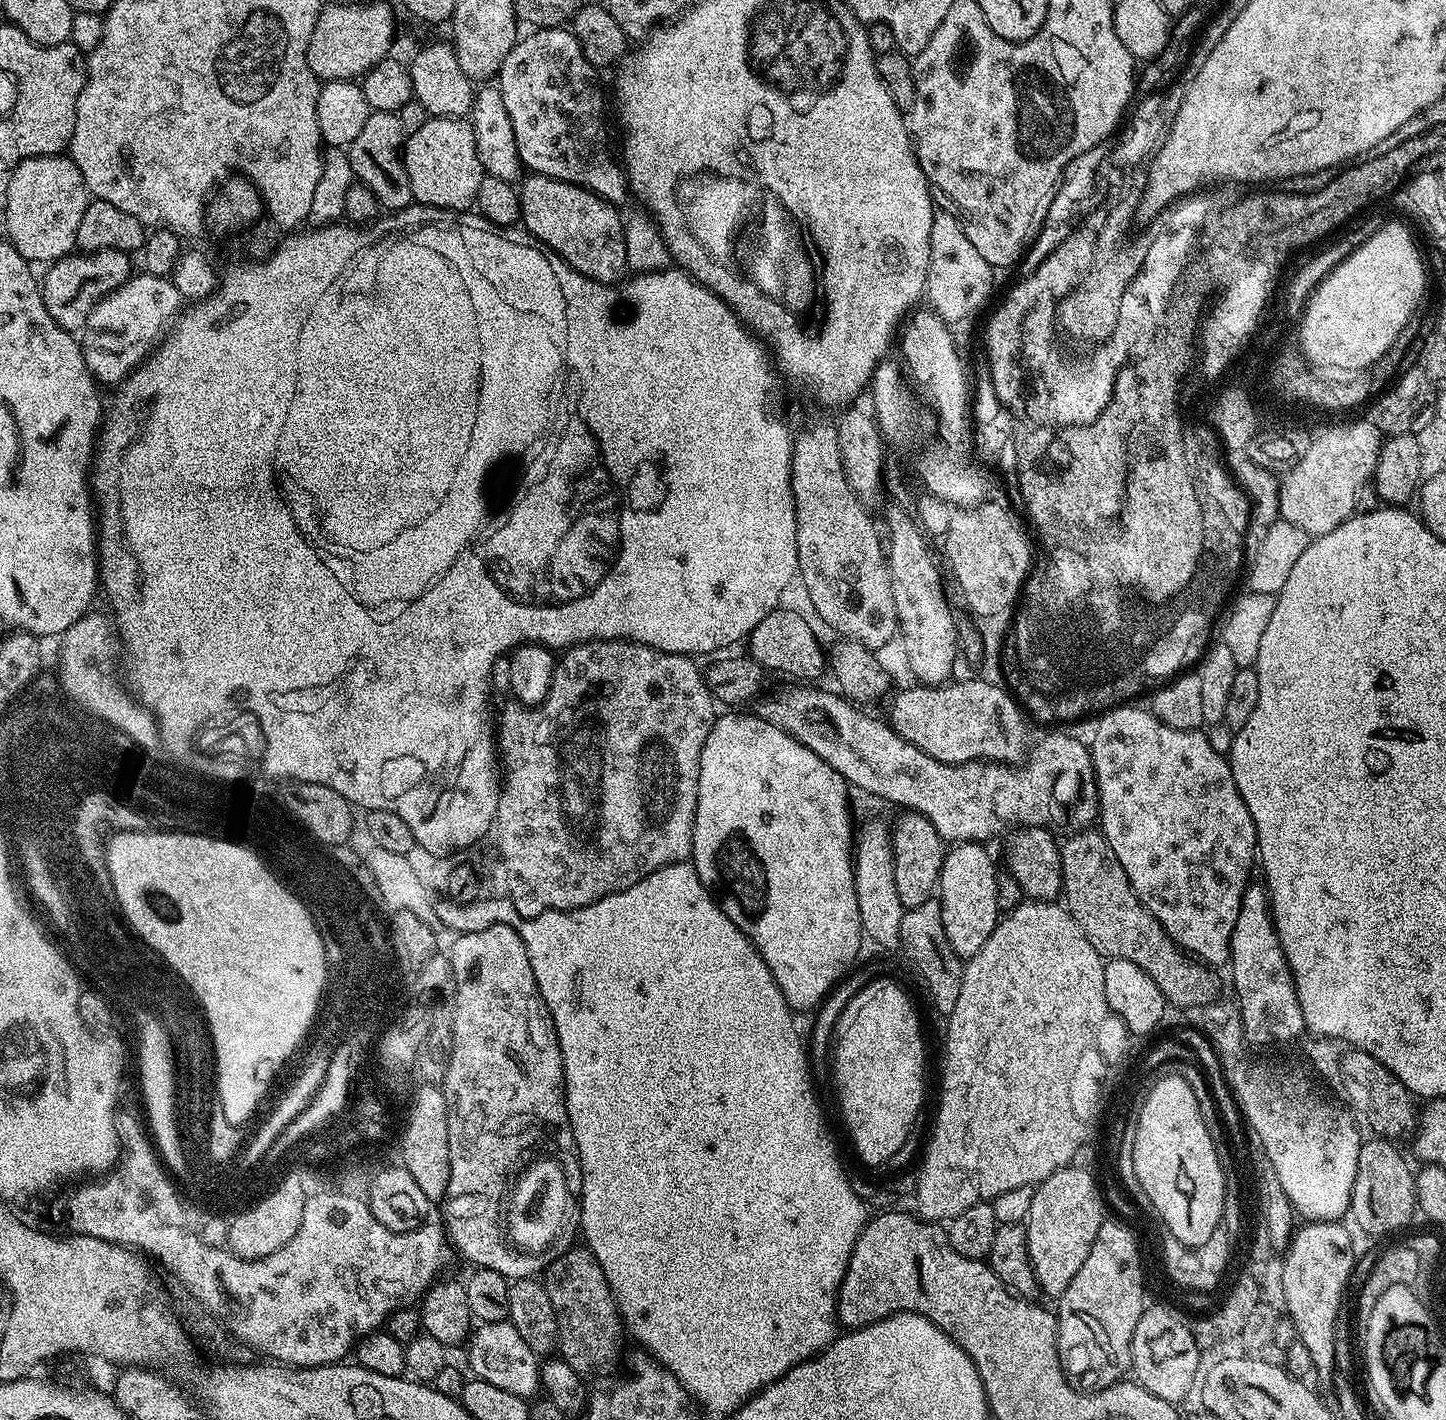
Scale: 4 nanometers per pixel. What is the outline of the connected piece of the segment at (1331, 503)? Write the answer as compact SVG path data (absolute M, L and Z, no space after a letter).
M1364 418L1316 432L1309 449L1280 480L1280 519L1298 526L1298 530L1306 530L1309 538L1330 534L1330 530L1357 511L1356 499L1364 483L1367 485L1373 479L1381 445L1381 432Z

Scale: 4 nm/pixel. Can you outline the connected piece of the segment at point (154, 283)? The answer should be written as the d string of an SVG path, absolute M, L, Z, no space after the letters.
M146 271L130 276L118 290L97 300L82 329L84 360L96 381L101 385L119 386L135 372L181 315L180 304L182 297L172 279Z

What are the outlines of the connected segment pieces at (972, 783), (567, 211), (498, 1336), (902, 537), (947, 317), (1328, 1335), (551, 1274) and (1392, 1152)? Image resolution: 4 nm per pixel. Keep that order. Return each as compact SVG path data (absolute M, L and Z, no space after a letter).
M820 686L788 687L792 688L782 689L777 696L761 695L754 704L755 715L778 726L778 730L793 736L802 746L814 750L814 754L847 780L853 789L861 788L880 800L889 800L897 804L897 809L922 814L930 826L938 830L941 840L949 845L988 842L991 836L1007 833L1013 826L1051 829L1052 820L1056 819L1072 820L1073 829L1084 830L1091 825L1088 824L1091 820L1093 823L1097 819L1096 775L1092 769L1092 753L1085 741L1083 744L1072 736L1048 736L1037 748L1035 745L1031 749L1023 766L1001 766L995 762L943 764L902 739L881 717L880 721L876 716L867 716L864 713L867 711L841 696L839 691L816 688Z
M535 174L525 175L518 191L524 231L556 252L563 263L578 270L586 278L613 286L625 279L629 271L626 238L624 220L616 213L619 212L617 205L570 181Z
M508 1320L480 1324L467 1341L467 1348L468 1364L472 1367L471 1375L475 1379L485 1380L490 1382L490 1386L499 1386L502 1390L510 1390L510 1394L518 1394L525 1398L535 1397L541 1391L541 1361L536 1352L530 1350L530 1346L526 1346L522 1334L518 1334L518 1330Z
M893 502L888 506L884 512L883 527L886 529L886 555L890 590L894 590L898 640L904 643L908 668L920 679L917 681L921 685L949 683L953 679L952 667L956 664L956 620L944 598L936 560L928 549L929 541L913 513L907 507Z
M940 210L932 217L930 226L930 270L926 304L931 311L944 319L949 326L957 326L963 320L976 316L988 304L992 296L992 287L996 284L997 273L978 254L978 250L966 238L966 230L958 222L956 212Z
M1330 1220L1304 1222L1293 1231L1292 1240L1283 1253L1284 1265L1280 1268L1280 1292L1284 1295L1284 1304L1288 1307L1287 1319L1294 1322L1296 1338L1306 1346L1310 1353L1310 1362L1315 1379L1320 1379L1324 1386L1331 1385L1335 1370L1334 1334L1337 1324L1341 1323L1340 1307L1344 1304L1344 1287L1352 1276L1352 1263L1356 1256L1352 1253L1352 1236L1343 1228L1343 1223Z
M586 1246L565 1247L560 1255L547 1261L542 1273L542 1286L554 1306L558 1322L556 1343L559 1359L567 1362L579 1376L604 1376L616 1368L624 1348L626 1329L612 1296L612 1287L598 1266L598 1258Z
M1365 1139L1358 1150L1358 1174L1354 1174L1350 1220L1368 1236L1384 1236L1406 1227L1412 1215L1417 1215L1416 1172L1408 1165L1409 1157L1404 1157L1393 1141L1371 1139Z

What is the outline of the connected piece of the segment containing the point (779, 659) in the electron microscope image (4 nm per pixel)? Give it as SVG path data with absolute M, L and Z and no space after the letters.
M781 606L775 608L747 636L747 655L755 660L761 668L769 673L781 672L789 676L792 682L816 682L820 675L826 672L826 648L820 645L814 629L808 625L808 620L800 612Z

